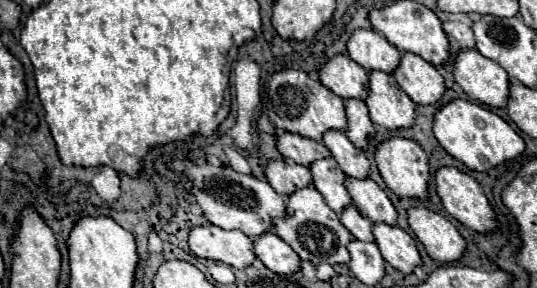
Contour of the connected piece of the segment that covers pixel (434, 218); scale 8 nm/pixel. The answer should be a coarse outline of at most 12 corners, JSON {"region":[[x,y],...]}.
{"region":[[409,208],[409,226],[435,262],[461,260],[465,240],[441,214]]}

